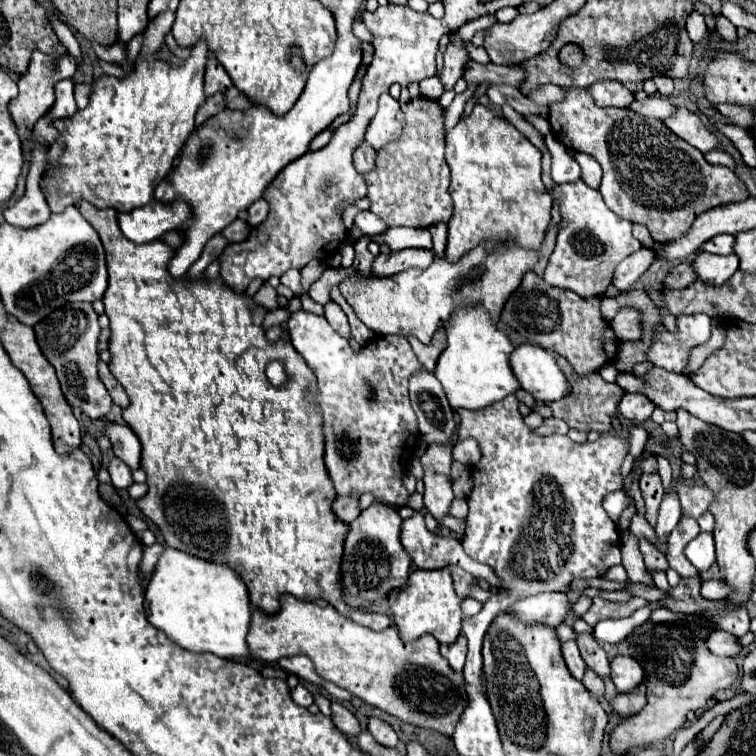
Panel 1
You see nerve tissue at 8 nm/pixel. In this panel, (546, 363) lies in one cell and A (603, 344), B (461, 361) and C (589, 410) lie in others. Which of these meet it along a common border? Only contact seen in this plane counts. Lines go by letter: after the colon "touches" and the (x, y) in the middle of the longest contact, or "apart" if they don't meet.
A: touches (541, 347)
B: touches (513, 371)
C: touches (560, 369)

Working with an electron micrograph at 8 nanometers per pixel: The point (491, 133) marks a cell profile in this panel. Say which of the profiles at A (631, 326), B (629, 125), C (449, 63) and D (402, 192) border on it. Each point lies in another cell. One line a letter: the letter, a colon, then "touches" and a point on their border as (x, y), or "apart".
A: apart
B: apart
C: apart
D: touches (449, 177)

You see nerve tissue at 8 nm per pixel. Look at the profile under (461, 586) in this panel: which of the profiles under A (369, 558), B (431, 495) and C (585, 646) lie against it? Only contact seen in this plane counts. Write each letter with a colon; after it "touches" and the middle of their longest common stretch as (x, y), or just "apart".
A: apart
B: apart
C: apart

